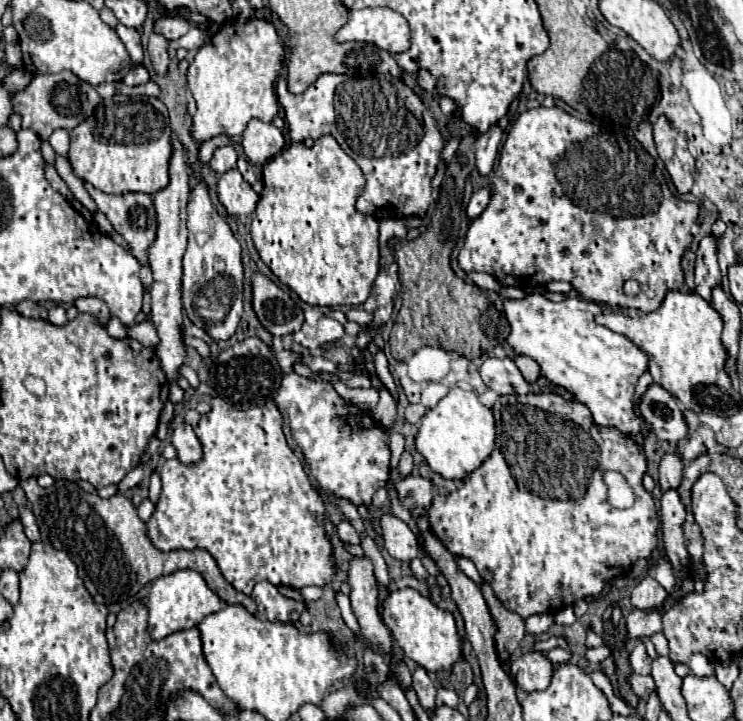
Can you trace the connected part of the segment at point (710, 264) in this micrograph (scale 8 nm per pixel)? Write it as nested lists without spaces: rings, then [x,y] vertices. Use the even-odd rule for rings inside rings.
[[[712,235],[700,241],[700,249],[696,251],[696,289],[702,299],[710,303],[714,287],[720,285],[720,269],[716,261],[716,241]]]

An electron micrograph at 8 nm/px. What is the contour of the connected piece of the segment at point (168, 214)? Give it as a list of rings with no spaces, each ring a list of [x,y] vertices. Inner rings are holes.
[[[172,137],[172,157],[170,157],[170,183],[154,195],[154,207],[158,213],[158,233],[156,241],[148,249],[154,285],[150,291],[152,297],[152,321],[160,335],[160,345],[156,347],[156,357],[160,359],[160,367],[166,373],[168,381],[178,377],[178,369],[184,361],[184,345],[182,345],[182,301],[180,301],[180,281],[182,281],[182,255],[186,249],[186,217],[188,217],[188,199],[190,199],[190,181],[188,181],[188,165],[184,159],[184,147],[178,137]]]

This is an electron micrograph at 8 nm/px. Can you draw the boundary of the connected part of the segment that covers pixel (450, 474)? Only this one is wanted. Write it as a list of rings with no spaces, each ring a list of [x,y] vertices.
[[[452,387],[450,393],[422,417],[422,425],[416,435],[416,451],[434,473],[456,481],[482,465],[494,449],[494,439],[496,433],[492,411],[478,401],[478,395],[472,389]]]

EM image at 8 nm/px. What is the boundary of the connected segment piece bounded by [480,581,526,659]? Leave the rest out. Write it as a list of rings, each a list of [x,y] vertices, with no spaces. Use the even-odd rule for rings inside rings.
[[[484,581],[480,583],[482,595],[486,599],[486,603],[490,605],[490,615],[494,617],[494,625],[498,625],[494,639],[496,639],[496,647],[502,659],[510,659],[510,655],[518,649],[520,639],[524,637],[526,629],[524,629],[524,619],[512,611],[508,611],[492,593],[490,585]]]

